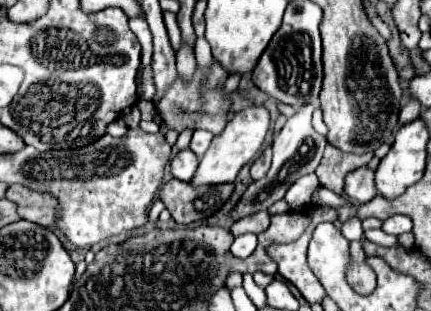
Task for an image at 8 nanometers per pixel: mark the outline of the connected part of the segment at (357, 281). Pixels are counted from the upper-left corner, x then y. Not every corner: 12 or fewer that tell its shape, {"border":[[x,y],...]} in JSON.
{"border":[[350,242],[354,262],[346,272],[358,294],[372,294],[376,274],[364,262],[362,242]]}

